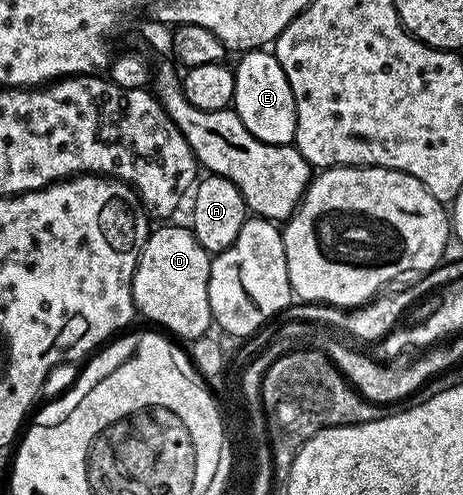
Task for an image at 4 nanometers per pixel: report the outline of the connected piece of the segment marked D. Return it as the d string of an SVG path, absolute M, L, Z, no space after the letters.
M160 225L157 231L155 228L144 242L132 278L132 300L136 302L137 312L157 323L160 326L157 328L173 336L181 335L176 337L184 341L199 339L209 334L214 323L208 296L212 259L208 250L196 240L191 226L164 226L168 225Z

